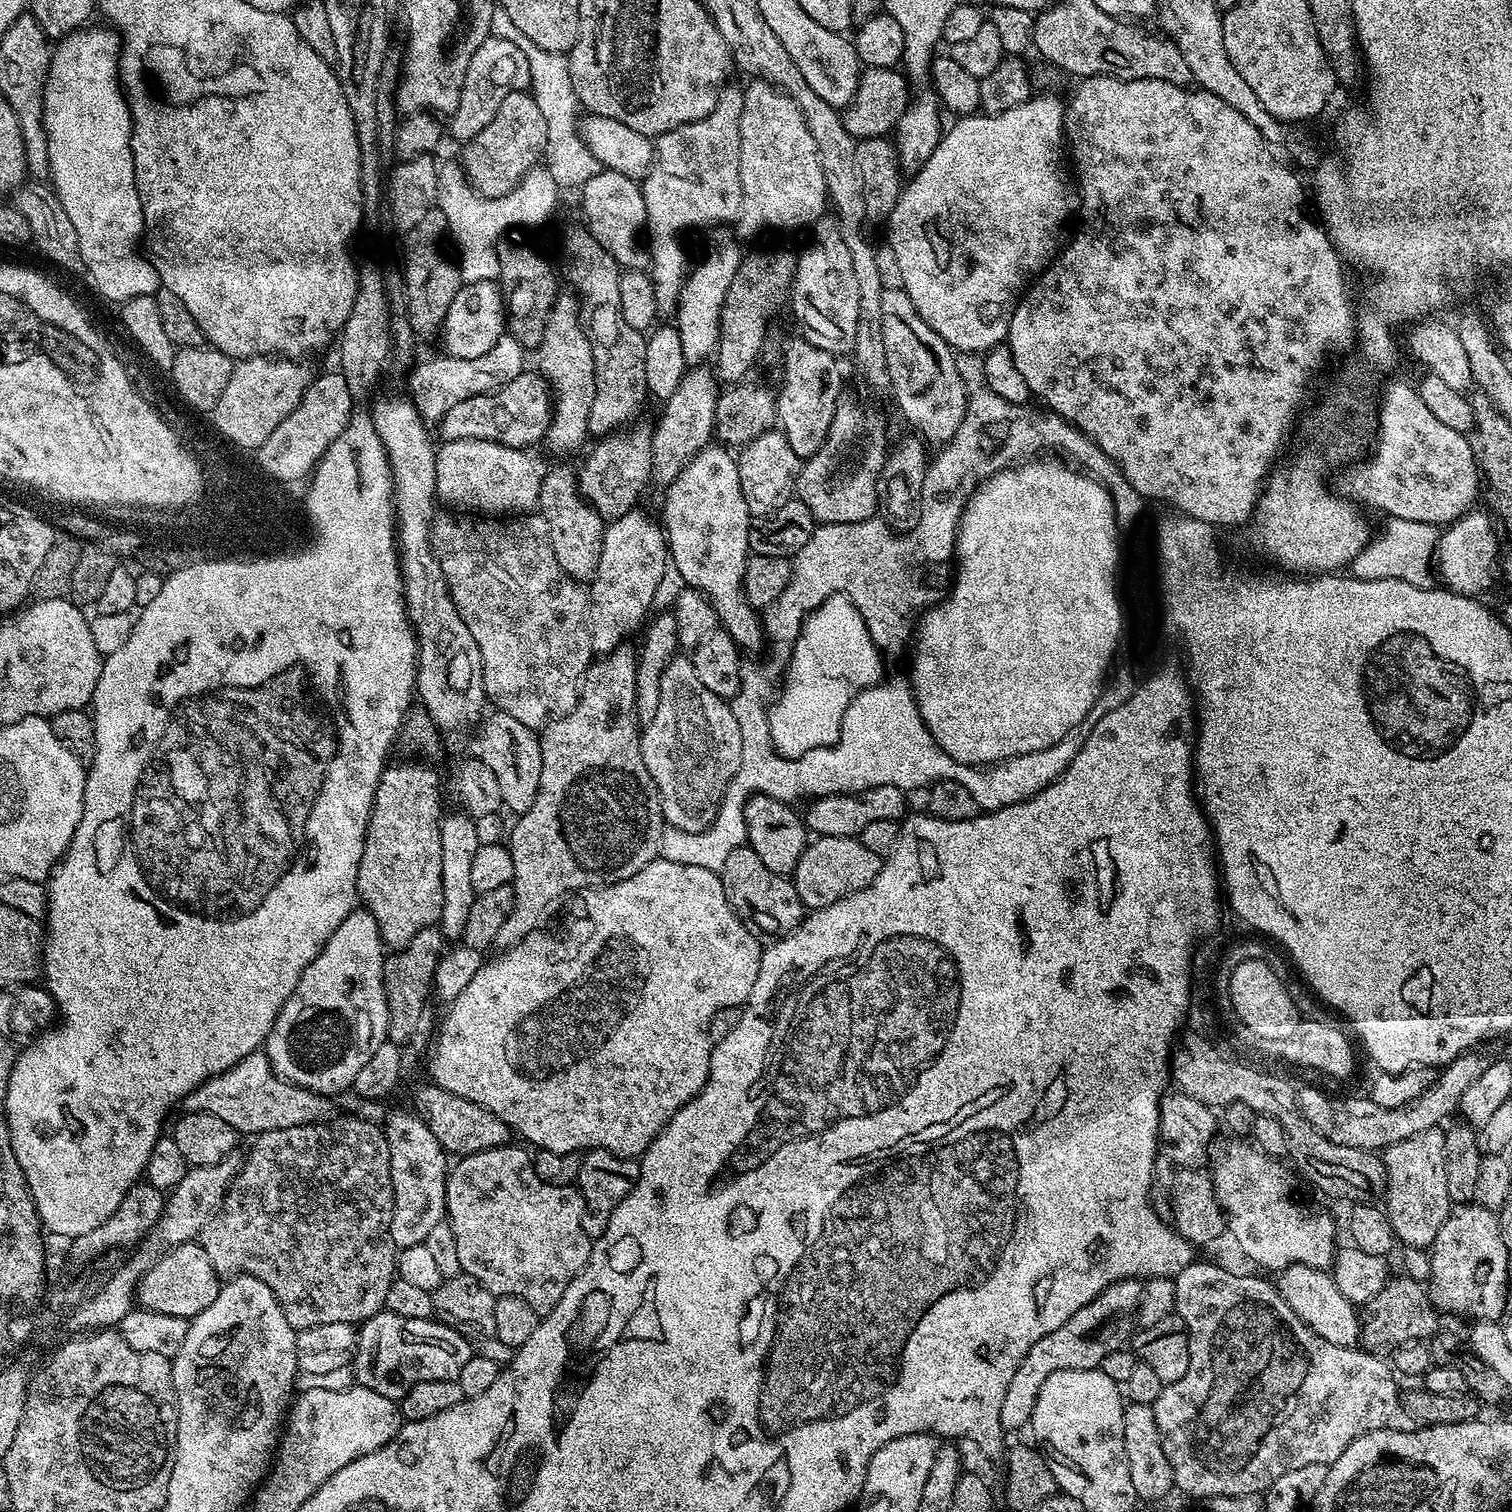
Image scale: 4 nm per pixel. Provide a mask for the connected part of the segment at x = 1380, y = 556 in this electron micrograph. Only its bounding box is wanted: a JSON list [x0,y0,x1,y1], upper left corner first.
[1350,519,1438,588]

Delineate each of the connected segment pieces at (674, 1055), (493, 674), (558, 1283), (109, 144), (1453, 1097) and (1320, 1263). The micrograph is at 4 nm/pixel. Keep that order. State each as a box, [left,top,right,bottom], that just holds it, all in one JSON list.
[[428,858,762,1158],[430,510,594,730],[446,1142,594,1318],[44,26,162,302],[1298,1050,1493,1150],[1210,1138,1336,1270]]

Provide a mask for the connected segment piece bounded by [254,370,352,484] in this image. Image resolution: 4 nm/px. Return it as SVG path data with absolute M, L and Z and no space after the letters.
M332 370L325 376L317 375L308 385L306 394L302 394L302 402L298 402L298 406L294 406L294 410L290 410L290 414L286 414L286 418L282 418L282 422L278 422L274 434L270 434L270 438L266 438L266 442L262 442L262 446L255 449L254 456L260 463L261 470L266 475L281 480L284 484L290 483L291 480L300 480L304 475L305 479L315 469L316 463L324 457L326 450L334 442L334 438L343 435L343 430L350 421L351 408L352 398L341 372Z

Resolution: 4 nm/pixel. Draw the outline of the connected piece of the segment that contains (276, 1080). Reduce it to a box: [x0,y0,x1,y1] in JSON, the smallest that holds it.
[182,1050,333,1134]

